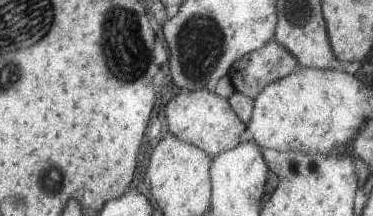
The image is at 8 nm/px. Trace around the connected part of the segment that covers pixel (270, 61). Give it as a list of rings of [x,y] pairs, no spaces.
[[[272,40],[237,60],[230,79],[236,91],[254,101],[266,85],[292,74],[298,67],[294,55]]]

